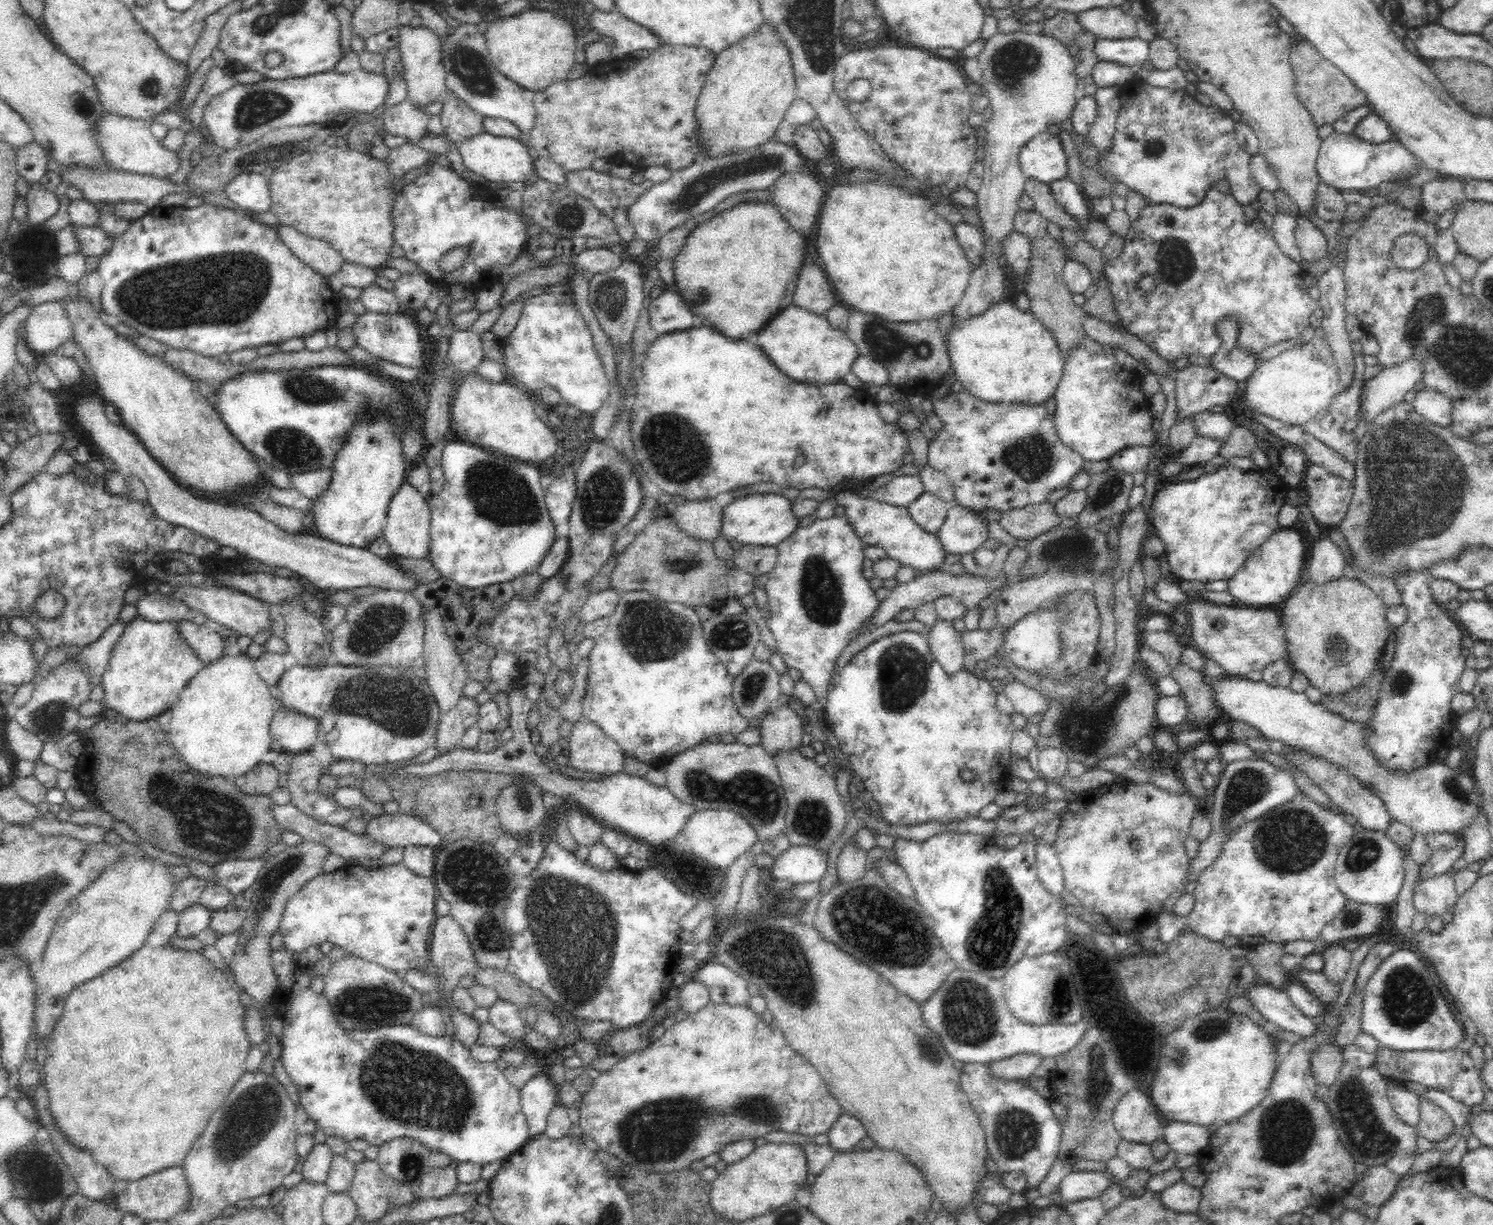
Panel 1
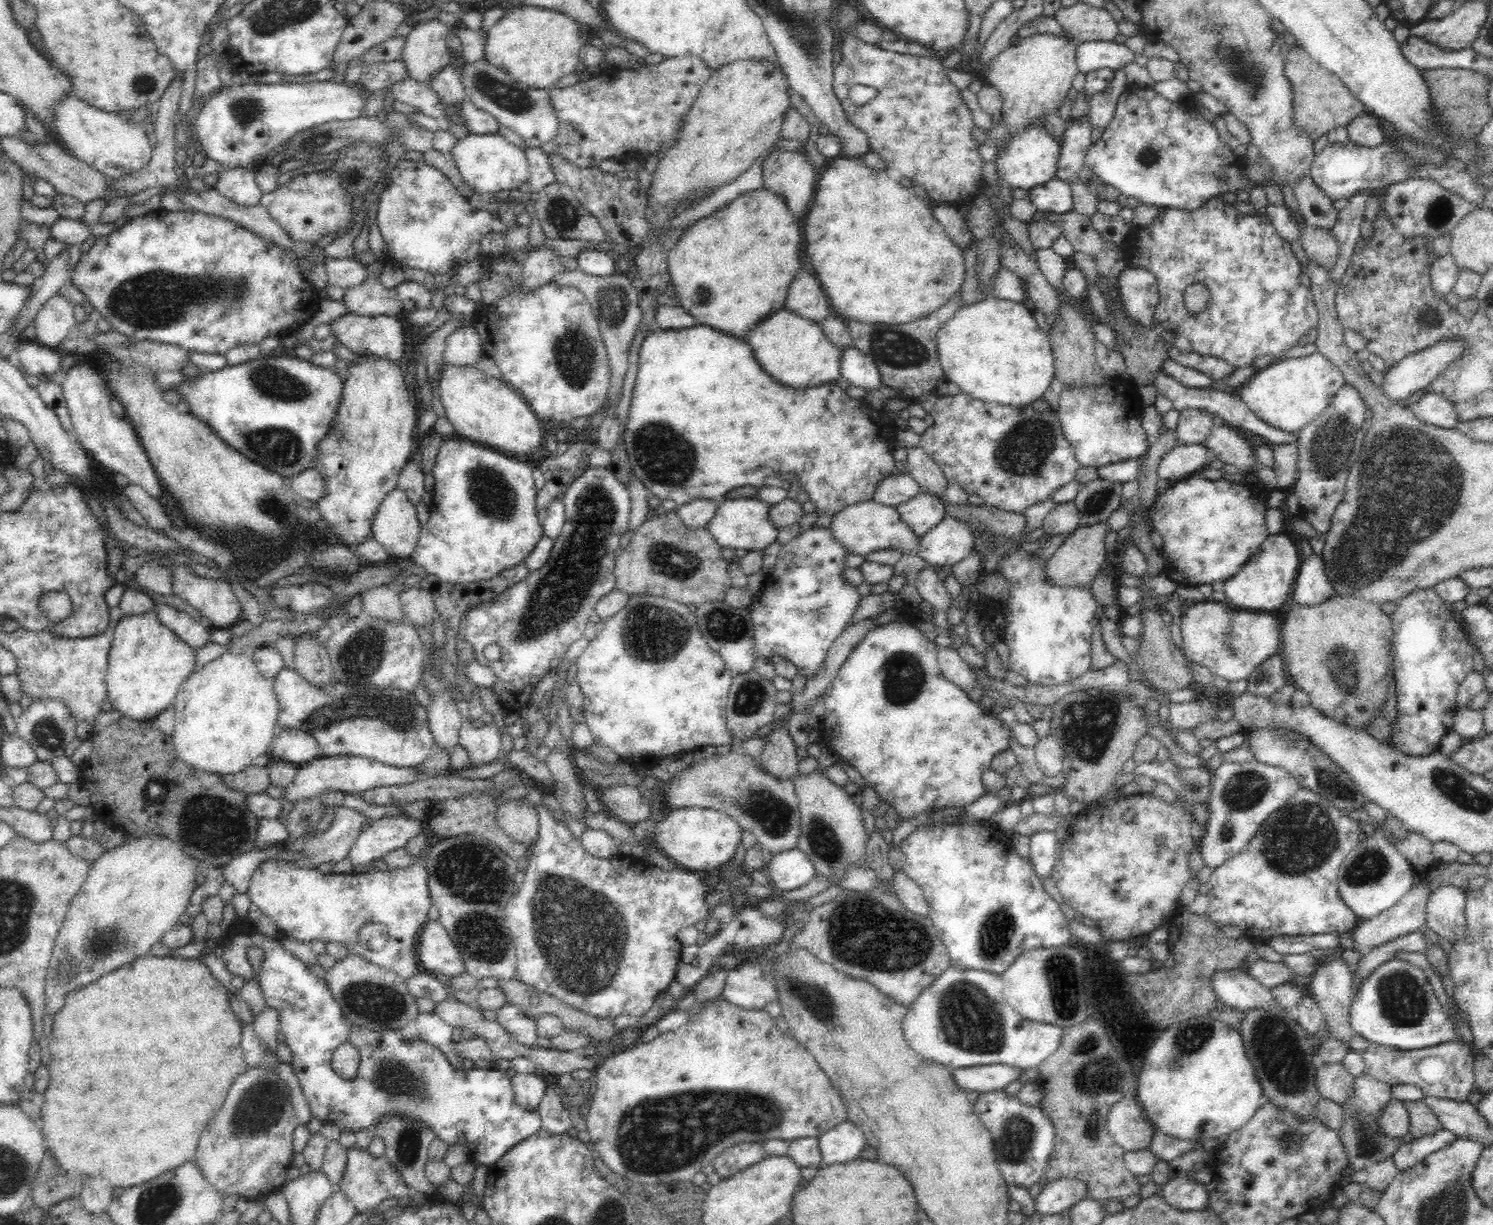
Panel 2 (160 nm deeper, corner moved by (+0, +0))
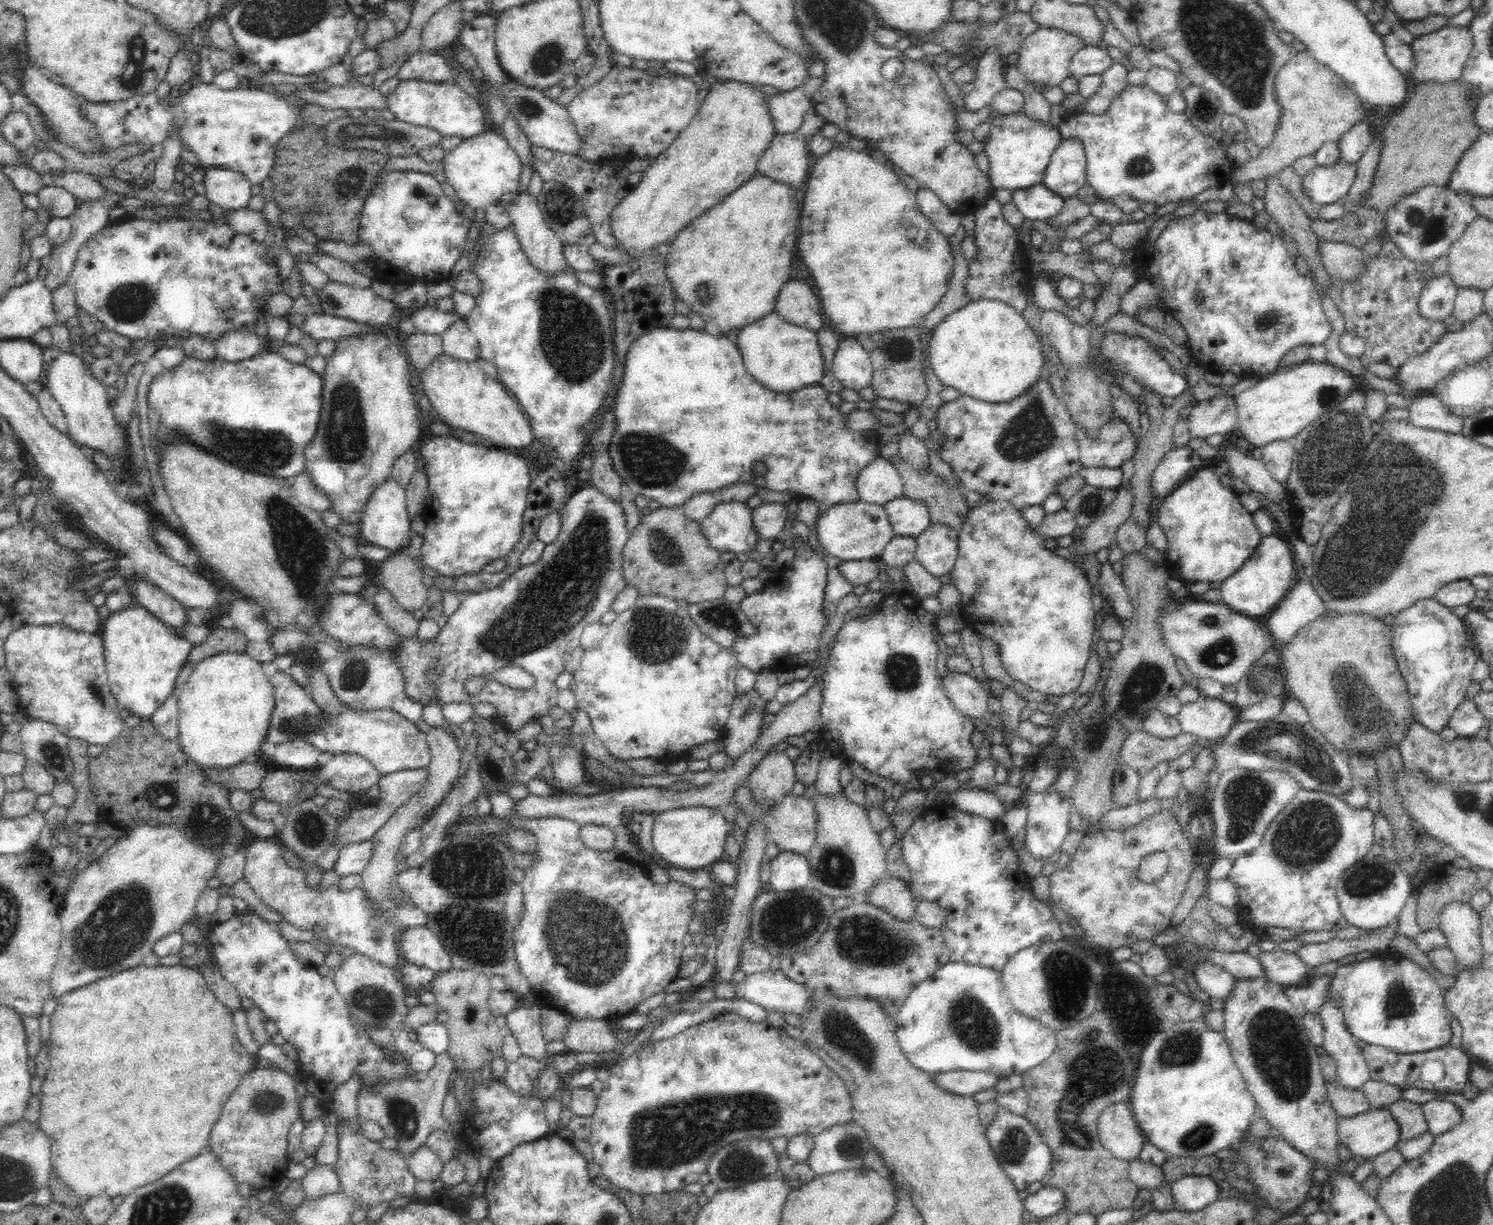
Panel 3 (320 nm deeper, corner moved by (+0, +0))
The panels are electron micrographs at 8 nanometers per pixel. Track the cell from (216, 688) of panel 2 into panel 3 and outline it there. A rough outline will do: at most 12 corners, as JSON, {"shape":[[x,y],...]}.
{"shape":[[244,652],[197,662],[176,694],[200,767],[260,754],[274,691]]}

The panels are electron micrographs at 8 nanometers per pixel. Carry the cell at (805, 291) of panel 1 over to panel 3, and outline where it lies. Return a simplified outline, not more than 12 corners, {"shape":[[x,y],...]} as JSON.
{"shape":[[804,280],[782,286],[773,311],[788,323],[825,326],[821,301]]}

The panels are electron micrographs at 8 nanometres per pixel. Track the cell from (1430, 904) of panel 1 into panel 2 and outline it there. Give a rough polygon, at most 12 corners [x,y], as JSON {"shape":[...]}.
{"shape":[[1465,891],[1431,892],[1425,925],[1452,945],[1464,937]]}

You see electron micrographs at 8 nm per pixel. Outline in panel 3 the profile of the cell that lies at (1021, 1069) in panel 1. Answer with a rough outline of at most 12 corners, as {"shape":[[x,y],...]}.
{"shape":[[939,1072],[936,1087],[960,1096],[993,1088],[1001,1076]]}

